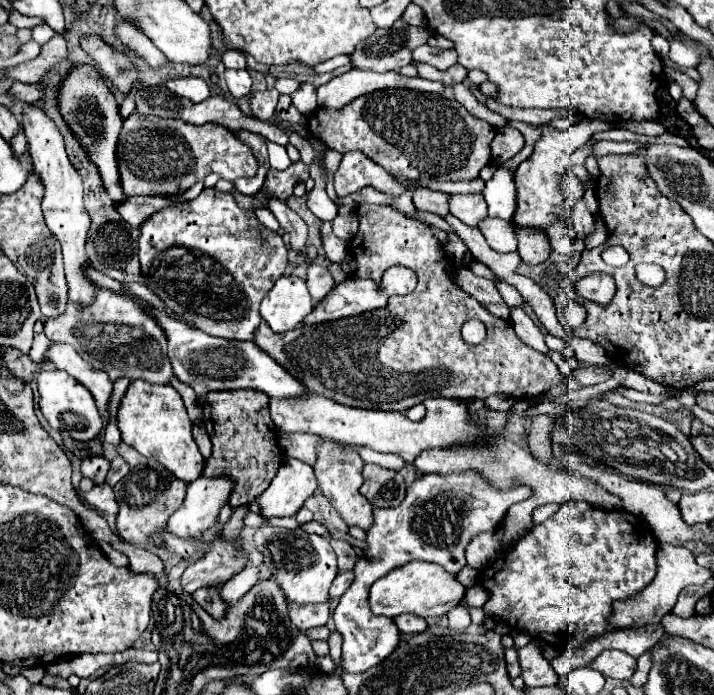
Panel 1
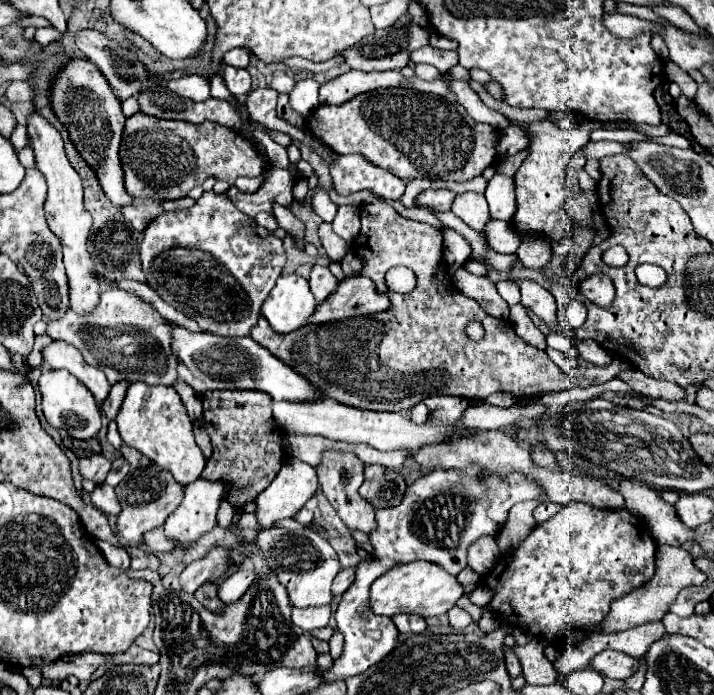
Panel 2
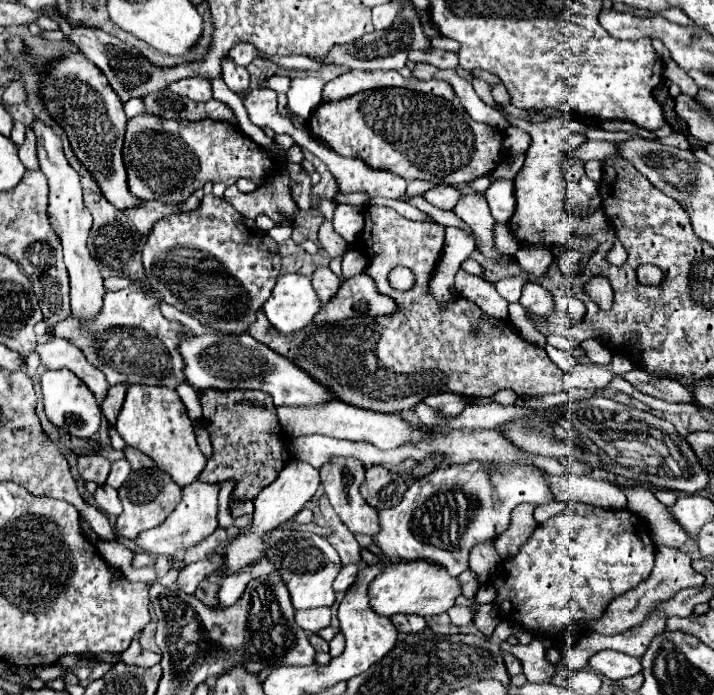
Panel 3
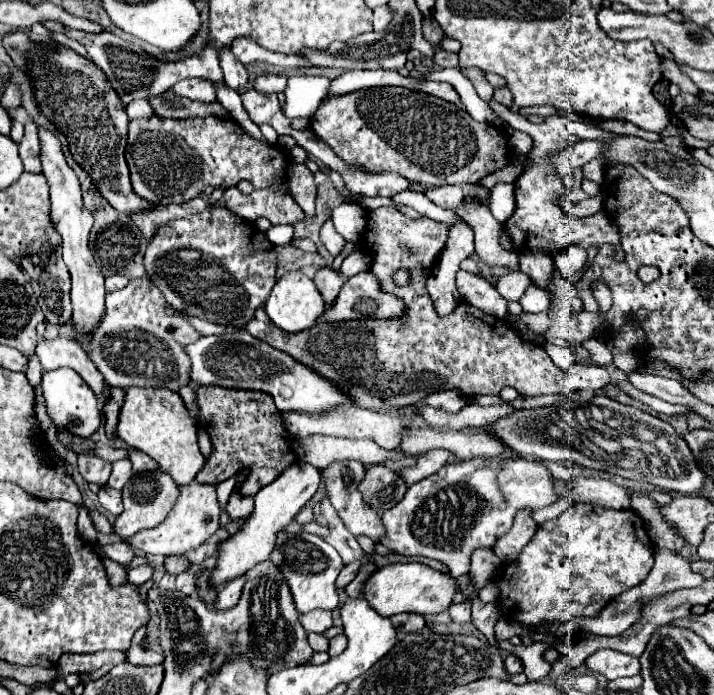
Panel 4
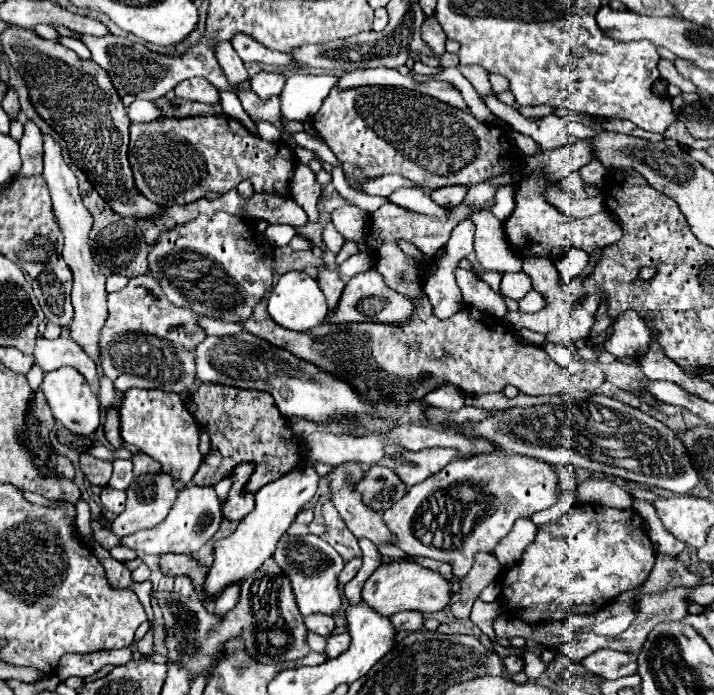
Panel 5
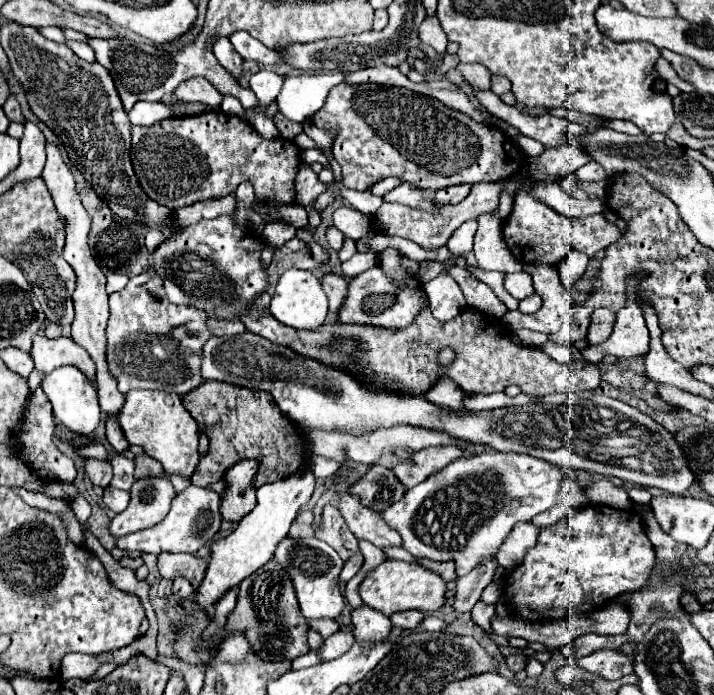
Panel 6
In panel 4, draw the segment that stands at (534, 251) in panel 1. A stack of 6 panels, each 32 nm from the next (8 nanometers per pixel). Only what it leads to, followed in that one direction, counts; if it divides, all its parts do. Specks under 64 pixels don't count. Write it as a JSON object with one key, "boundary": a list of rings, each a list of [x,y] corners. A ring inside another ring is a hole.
{"boundary":[[[542,252],[520,254],[520,270],[532,278],[532,284],[536,288],[550,292],[550,282],[554,276],[554,260],[550,254]]]}

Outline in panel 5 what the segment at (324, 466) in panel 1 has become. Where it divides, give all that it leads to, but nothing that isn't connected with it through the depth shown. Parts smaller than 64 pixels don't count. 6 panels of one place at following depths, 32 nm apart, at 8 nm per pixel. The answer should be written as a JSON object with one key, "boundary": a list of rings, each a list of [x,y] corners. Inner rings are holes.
{"boundary":[[[344,462],[338,464],[330,474],[330,490],[332,490],[332,502],[336,510],[340,512],[342,520],[346,522],[348,530],[356,538],[368,538],[376,546],[380,544],[394,544],[392,532],[388,532],[388,526],[382,520],[382,514],[368,508],[358,492],[354,492],[354,486],[362,478],[362,468],[356,462]]]}

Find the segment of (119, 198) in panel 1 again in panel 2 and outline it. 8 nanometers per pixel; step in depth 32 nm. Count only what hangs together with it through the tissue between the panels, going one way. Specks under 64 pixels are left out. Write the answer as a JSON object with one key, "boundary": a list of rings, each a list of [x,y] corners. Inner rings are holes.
{"boundary":[[[70,58],[68,64],[64,64],[50,82],[50,106],[56,118],[68,130],[78,154],[94,170],[108,200],[118,208],[132,204],[132,196],[128,196],[124,188],[124,170],[120,168],[118,154],[126,116],[122,114],[120,100],[108,86],[104,74],[86,58]]]}

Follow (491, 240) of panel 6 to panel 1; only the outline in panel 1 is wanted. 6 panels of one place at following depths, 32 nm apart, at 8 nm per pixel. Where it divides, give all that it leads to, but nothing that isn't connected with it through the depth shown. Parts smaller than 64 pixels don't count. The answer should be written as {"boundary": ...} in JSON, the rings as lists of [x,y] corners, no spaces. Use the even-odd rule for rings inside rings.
{"boundary":[[[452,194],[450,212],[464,224],[478,228],[478,224],[488,216],[488,206],[482,194]]]}

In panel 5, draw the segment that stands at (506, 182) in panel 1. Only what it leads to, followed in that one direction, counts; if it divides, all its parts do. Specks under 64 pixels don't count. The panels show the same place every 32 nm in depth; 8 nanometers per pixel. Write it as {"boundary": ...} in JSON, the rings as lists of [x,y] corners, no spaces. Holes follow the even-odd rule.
{"boundary":[[[502,186],[496,192],[496,202],[492,206],[492,214],[504,222],[512,214],[512,210],[514,210],[514,190],[510,186]]]}

